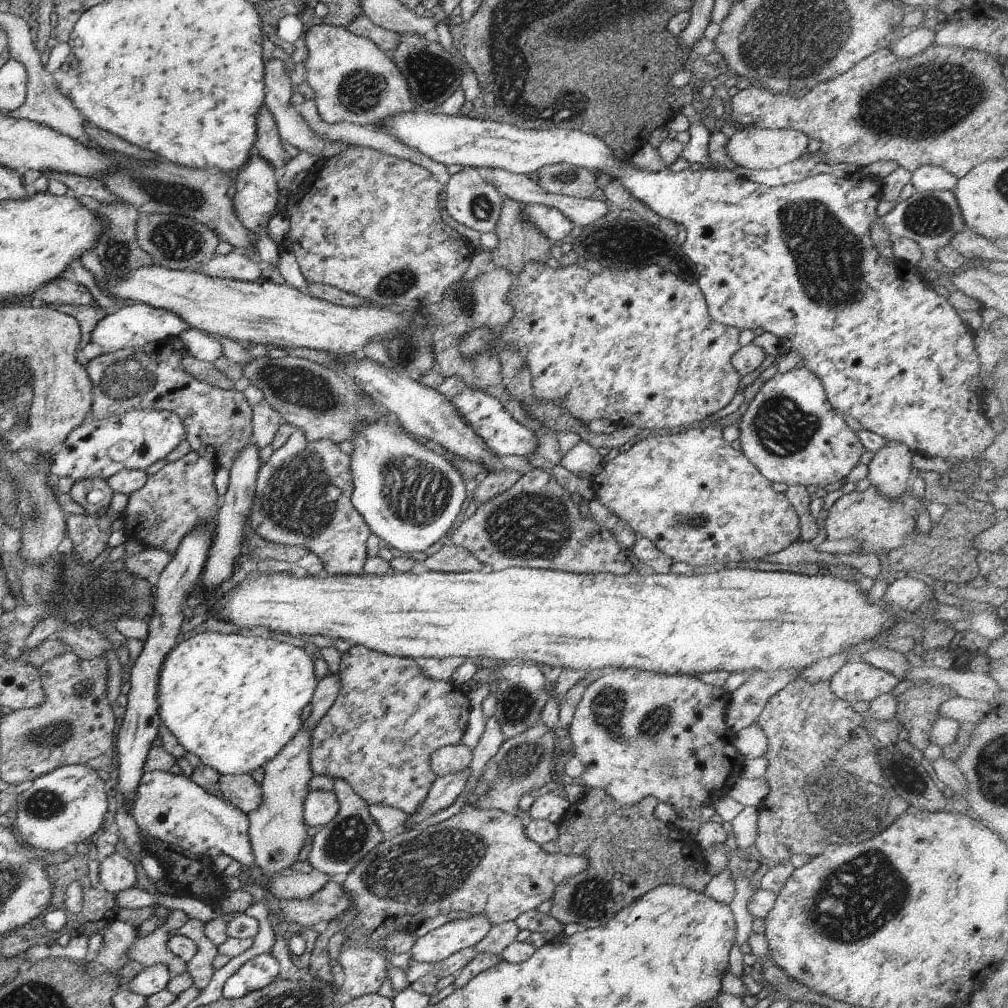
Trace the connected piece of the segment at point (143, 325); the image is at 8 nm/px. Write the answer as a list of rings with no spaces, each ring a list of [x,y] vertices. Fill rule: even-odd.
[[[136,304],[131,307],[122,307],[119,310],[110,310],[109,313],[95,326],[91,334],[91,343],[98,344],[104,353],[113,353],[124,347],[138,348],[150,343],[170,342],[188,329],[193,328],[174,311],[150,305]]]

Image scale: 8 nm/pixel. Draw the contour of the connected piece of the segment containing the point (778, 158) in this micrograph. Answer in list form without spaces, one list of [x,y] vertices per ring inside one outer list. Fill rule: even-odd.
[[[737,126],[738,132],[729,138],[728,154],[736,161],[736,165],[746,169],[771,170],[793,163],[801,157],[810,156],[808,144],[810,139],[805,132],[794,129],[763,129],[762,127]]]

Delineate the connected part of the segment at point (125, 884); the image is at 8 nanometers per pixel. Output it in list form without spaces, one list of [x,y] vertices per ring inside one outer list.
[[[114,852],[101,858],[100,888],[110,893],[119,893],[136,885],[136,868],[132,861]]]

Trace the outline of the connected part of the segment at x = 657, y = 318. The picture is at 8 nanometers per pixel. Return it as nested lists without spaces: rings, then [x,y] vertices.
[[[526,261],[521,272],[515,276],[515,281],[507,294],[507,301],[513,309],[510,320],[501,328],[500,332],[493,333],[490,327],[478,327],[463,334],[463,338],[460,337],[457,344],[460,354],[468,361],[472,361],[475,357],[489,351],[494,352],[498,358],[503,349],[517,351],[518,356],[524,357],[524,360],[526,358],[525,362],[530,369],[530,376],[532,376],[536,401],[538,403],[550,402],[550,400],[559,402],[559,406],[564,408],[570,416],[585,425],[594,419],[608,419],[611,423],[616,423],[618,427],[636,426],[644,434],[676,433],[689,429],[694,422],[702,422],[728,406],[730,400],[734,398],[734,394],[738,392],[740,381],[743,379],[740,372],[737,372],[731,364],[732,356],[741,348],[738,344],[740,331],[732,326],[718,324],[710,318],[704,294],[702,294],[697,282],[689,284],[684,276],[678,278],[676,274],[666,272],[658,264],[638,268],[638,270],[634,270],[634,268],[612,270],[612,268],[598,268],[597,265],[592,270],[590,266],[590,263],[582,266],[577,262],[569,266],[552,268],[546,262]]]

